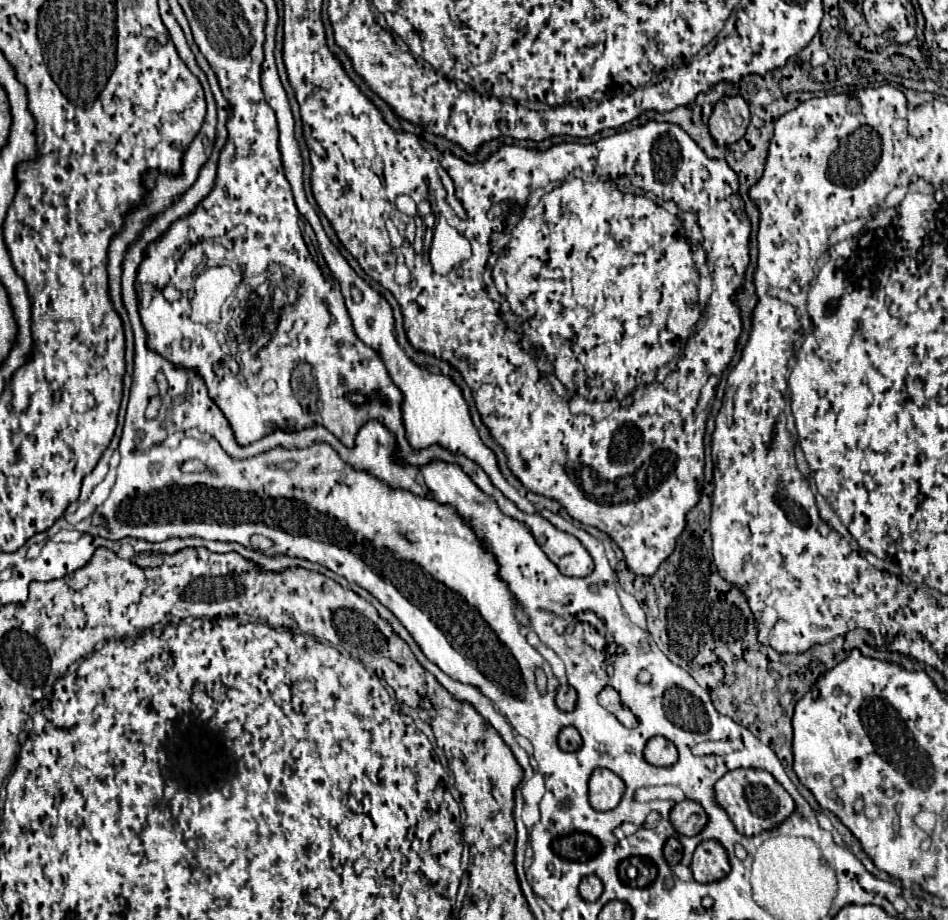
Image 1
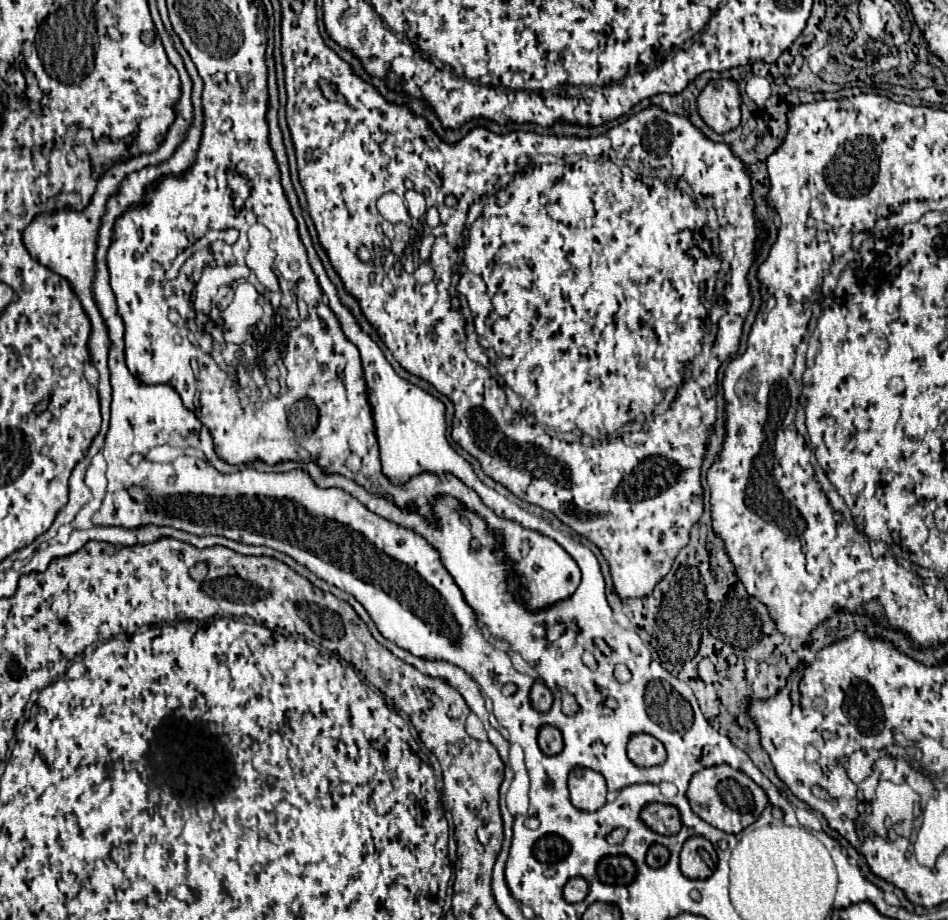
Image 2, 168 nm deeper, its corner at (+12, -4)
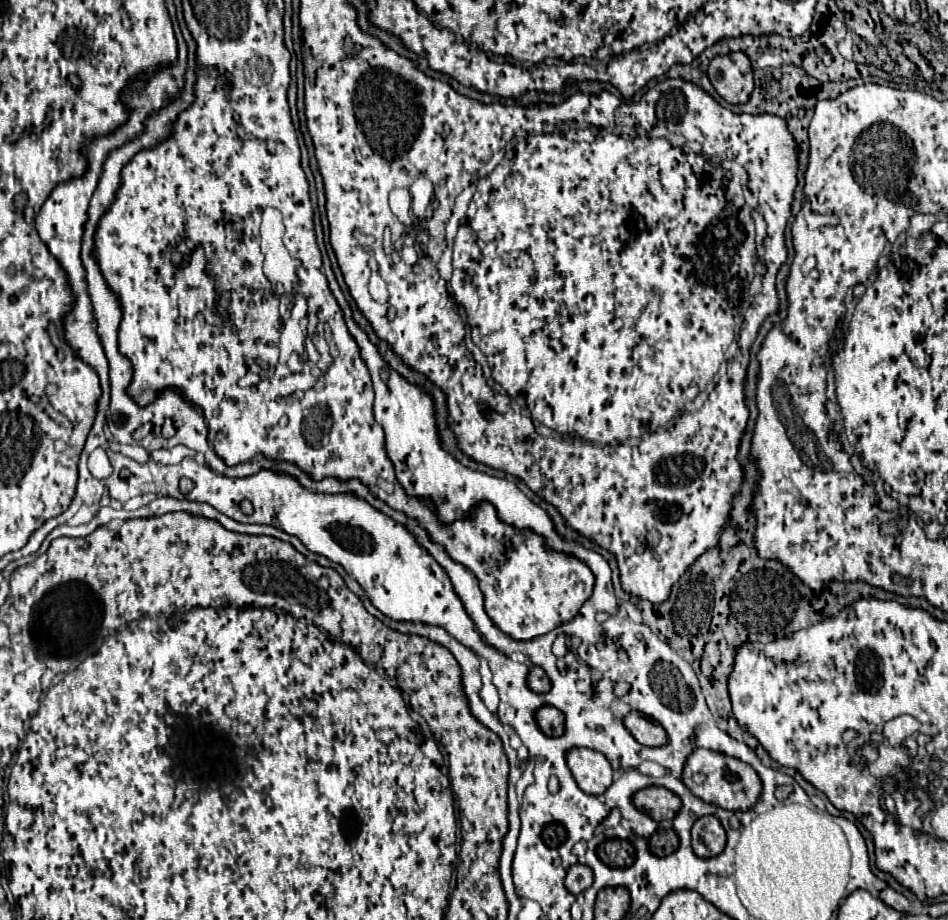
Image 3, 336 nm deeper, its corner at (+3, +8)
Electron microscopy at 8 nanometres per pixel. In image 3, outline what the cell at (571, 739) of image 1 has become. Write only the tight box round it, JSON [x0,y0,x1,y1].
[535,706,565,738]

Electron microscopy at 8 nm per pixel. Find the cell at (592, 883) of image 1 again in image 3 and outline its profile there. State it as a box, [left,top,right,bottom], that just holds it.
[565,864,593,894]

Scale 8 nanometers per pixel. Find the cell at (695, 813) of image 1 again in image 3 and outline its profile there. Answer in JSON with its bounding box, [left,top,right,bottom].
[633,786,681,822]

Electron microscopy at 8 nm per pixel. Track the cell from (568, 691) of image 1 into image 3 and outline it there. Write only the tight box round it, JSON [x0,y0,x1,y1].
[527,666,551,694]

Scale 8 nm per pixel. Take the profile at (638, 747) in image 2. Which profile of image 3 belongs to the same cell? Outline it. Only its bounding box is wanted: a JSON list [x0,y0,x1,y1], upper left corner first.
[623,712,667,746]

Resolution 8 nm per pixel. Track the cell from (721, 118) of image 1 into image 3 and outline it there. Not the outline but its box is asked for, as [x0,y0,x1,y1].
[709,52,753,104]

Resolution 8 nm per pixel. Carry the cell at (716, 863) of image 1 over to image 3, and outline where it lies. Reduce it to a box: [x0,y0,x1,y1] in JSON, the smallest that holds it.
[691,816,727,858]

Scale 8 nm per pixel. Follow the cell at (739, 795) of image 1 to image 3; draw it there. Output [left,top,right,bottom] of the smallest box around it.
[683,748,763,812]

